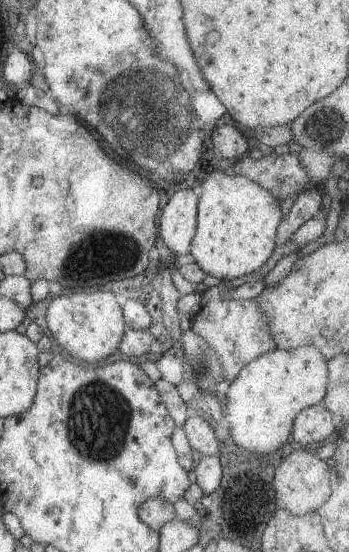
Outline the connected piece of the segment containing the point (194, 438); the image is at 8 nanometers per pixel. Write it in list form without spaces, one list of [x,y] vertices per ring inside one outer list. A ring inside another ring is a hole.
[[[193,410],[183,425],[187,439],[193,449],[205,455],[219,455],[219,445],[215,439],[212,425],[205,421],[200,413]]]

